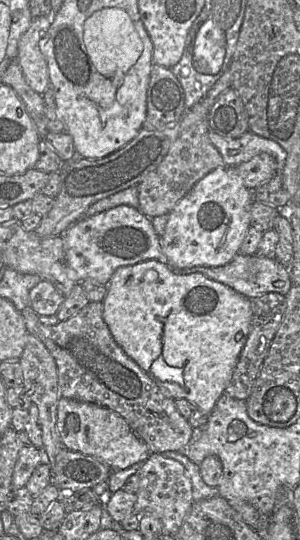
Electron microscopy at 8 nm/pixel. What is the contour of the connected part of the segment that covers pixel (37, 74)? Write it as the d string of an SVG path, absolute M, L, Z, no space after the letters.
M50 16L34 18L28 30L21 37L18 45L17 61L25 80L28 85L40 95L50 86L47 61L41 52L42 40L47 37L50 25Z

